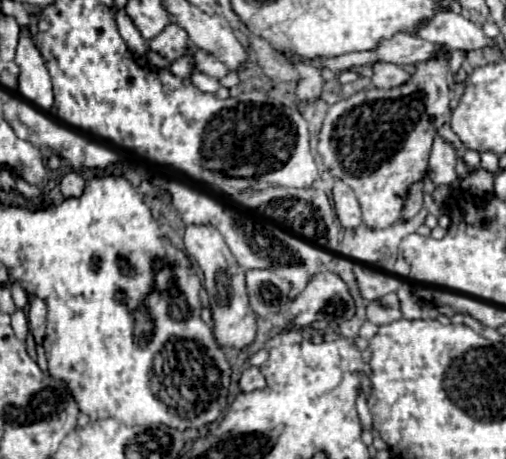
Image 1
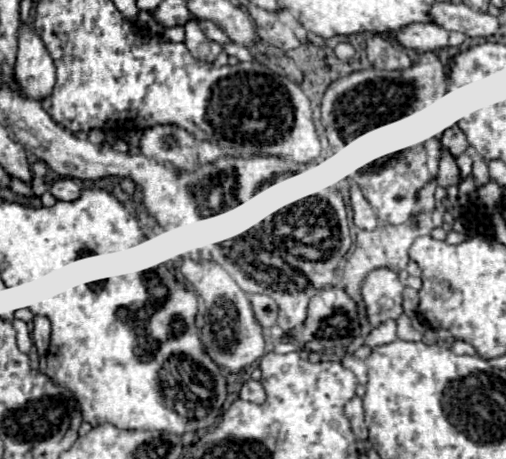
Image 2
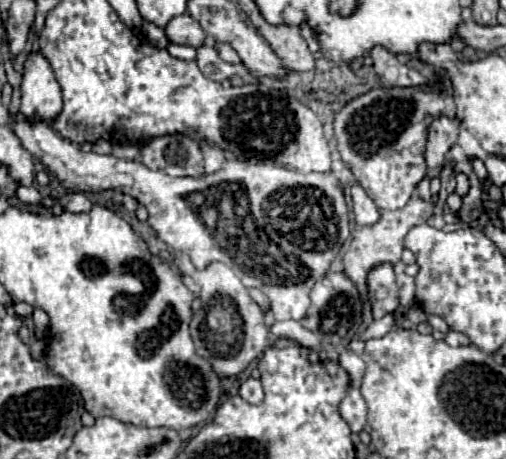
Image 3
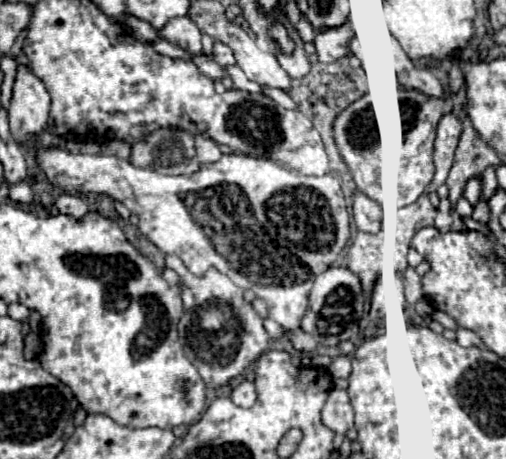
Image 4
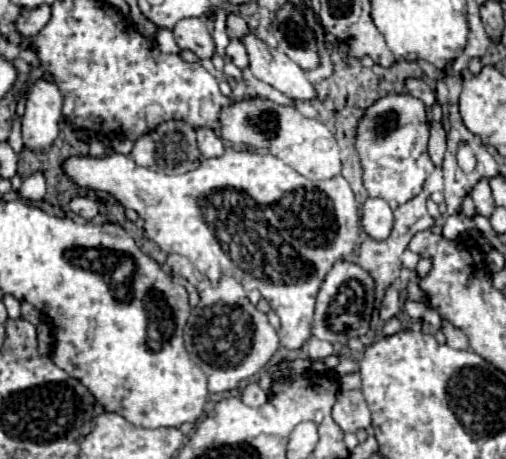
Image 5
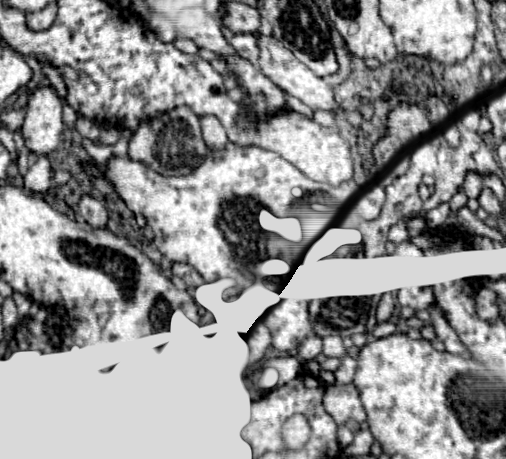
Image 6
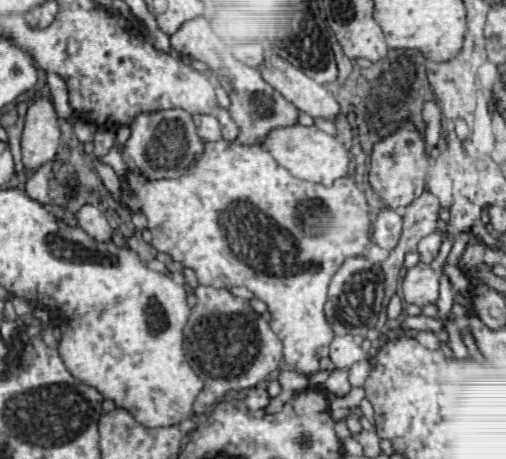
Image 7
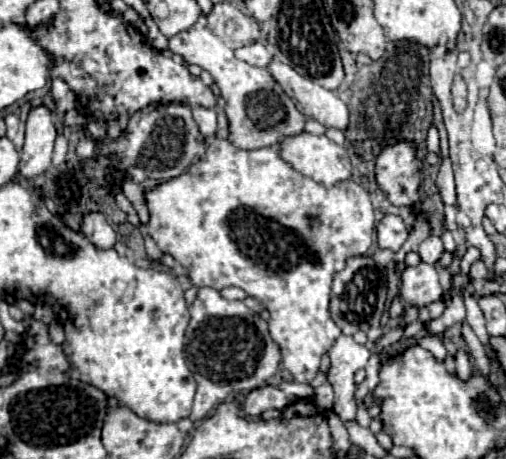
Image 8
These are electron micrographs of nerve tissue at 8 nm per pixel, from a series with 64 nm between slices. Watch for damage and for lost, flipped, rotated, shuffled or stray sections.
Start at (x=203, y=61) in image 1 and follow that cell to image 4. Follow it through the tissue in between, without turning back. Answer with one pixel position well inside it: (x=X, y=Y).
(x=223, y=55)

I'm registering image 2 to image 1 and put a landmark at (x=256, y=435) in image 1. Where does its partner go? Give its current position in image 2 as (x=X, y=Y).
(x=254, y=444)

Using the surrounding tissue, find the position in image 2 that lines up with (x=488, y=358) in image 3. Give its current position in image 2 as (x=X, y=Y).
(x=492, y=368)

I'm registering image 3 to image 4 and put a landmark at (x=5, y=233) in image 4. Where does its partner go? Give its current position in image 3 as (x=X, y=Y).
(x=13, y=232)

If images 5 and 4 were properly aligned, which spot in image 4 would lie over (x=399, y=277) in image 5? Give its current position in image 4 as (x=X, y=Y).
(x=405, y=276)

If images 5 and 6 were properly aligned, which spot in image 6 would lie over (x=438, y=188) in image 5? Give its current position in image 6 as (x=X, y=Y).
(x=424, y=166)

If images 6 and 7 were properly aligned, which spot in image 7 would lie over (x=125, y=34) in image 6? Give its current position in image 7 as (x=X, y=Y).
(x=123, y=41)

